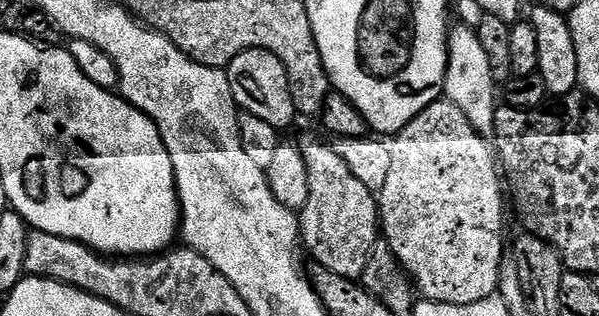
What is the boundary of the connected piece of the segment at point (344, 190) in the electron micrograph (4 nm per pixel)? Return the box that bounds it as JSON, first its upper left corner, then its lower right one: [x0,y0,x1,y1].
[299,136,381,281]

